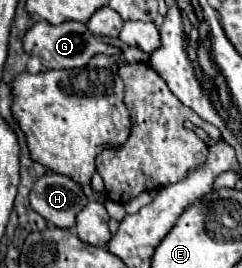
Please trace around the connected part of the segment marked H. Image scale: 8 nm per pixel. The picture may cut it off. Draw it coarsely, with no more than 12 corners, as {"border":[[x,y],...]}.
{"border":[[65,175],[39,177],[31,209],[55,227],[69,229],[89,199]]}

